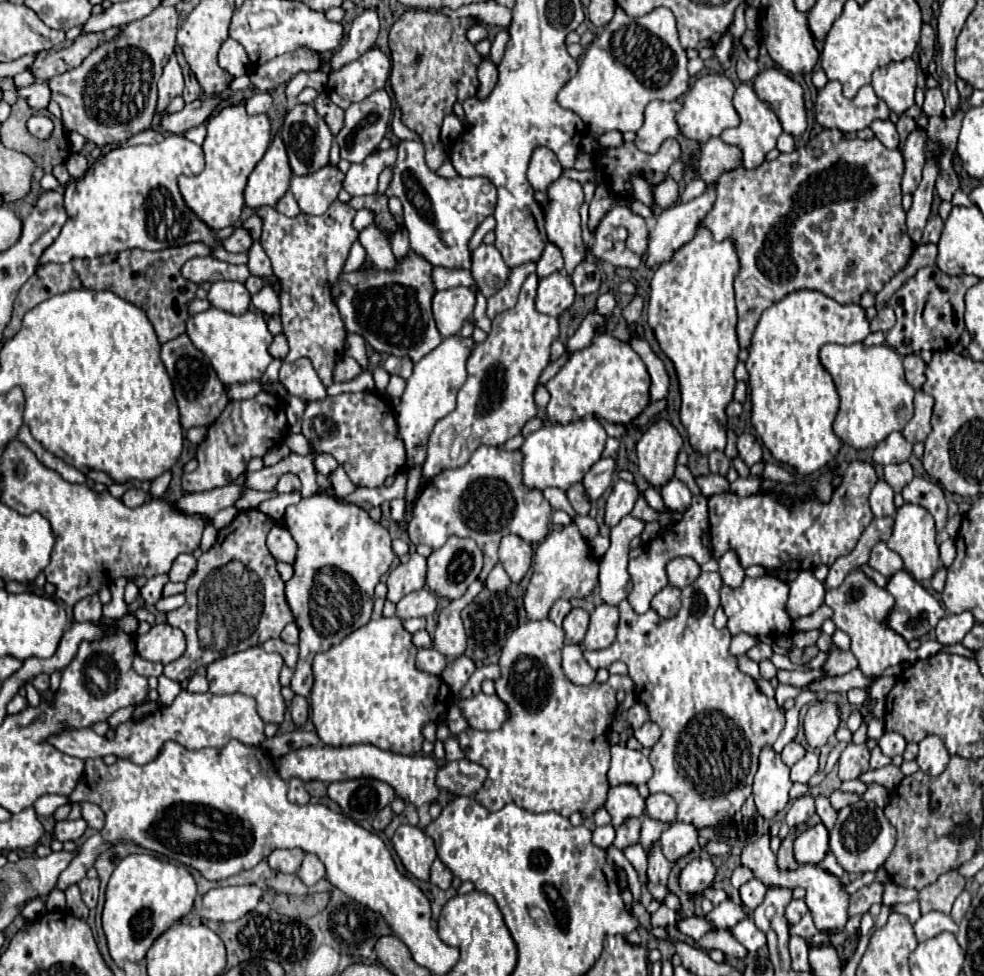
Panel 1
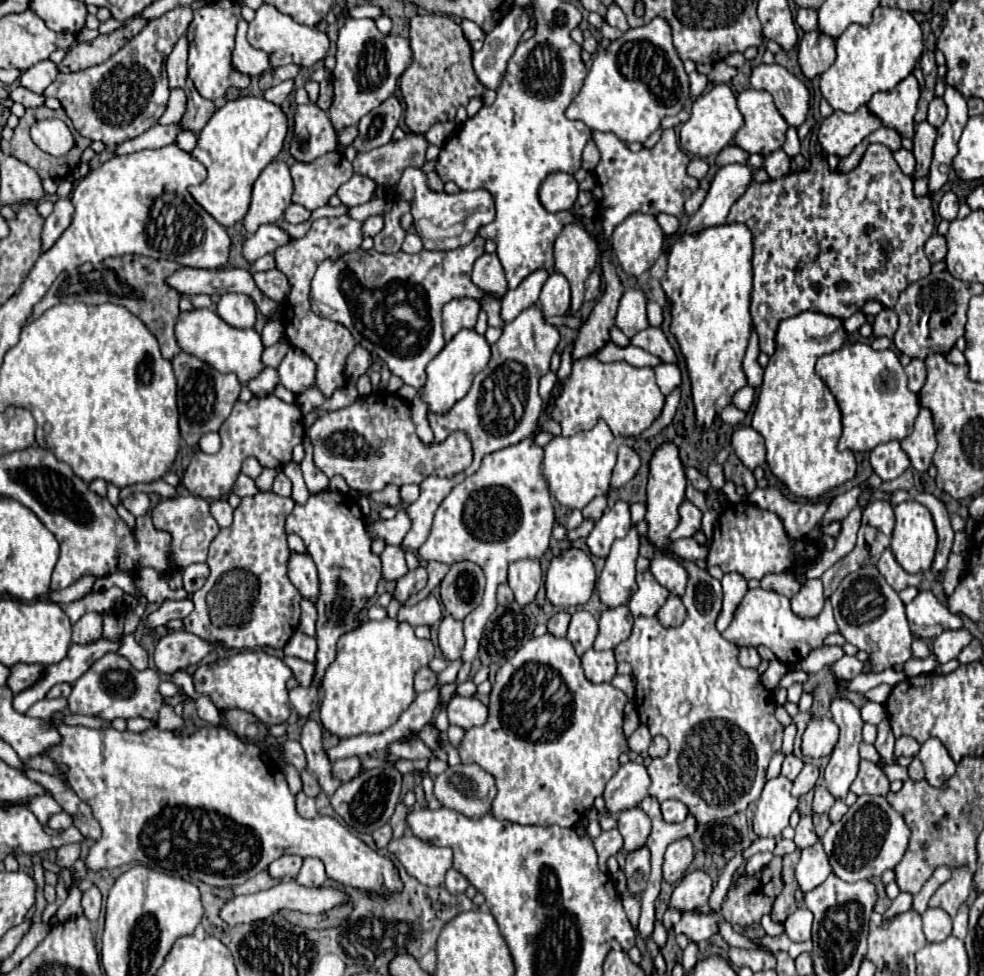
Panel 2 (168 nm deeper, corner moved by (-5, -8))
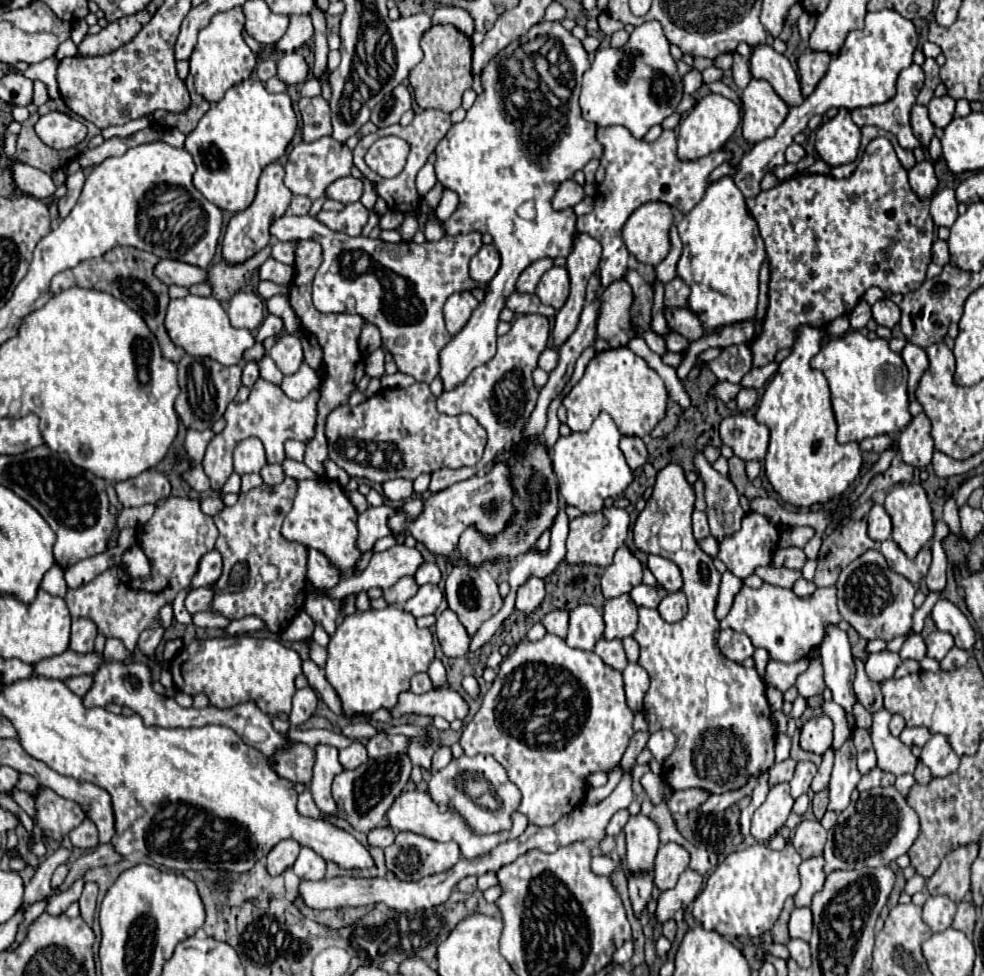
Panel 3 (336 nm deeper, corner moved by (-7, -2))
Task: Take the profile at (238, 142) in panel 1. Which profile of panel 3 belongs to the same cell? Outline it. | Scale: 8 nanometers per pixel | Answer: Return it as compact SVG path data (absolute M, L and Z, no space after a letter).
M257 79L233 85L225 97L213 103L201 117L195 131L187 135L185 149L197 165L193 185L207 201L223 211L239 213L247 209L255 199L261 171L285 155L295 129L297 119L287 93L269 93Z

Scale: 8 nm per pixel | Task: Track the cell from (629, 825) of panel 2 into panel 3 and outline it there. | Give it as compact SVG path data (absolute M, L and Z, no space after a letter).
M631 815L625 825L629 871L651 871L659 847L659 827L647 815Z

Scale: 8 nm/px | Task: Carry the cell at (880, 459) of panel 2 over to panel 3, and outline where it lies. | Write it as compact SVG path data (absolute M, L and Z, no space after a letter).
M877 435L877 437L871 437L871 439L863 439L863 443L859 443L863 451L877 451L877 453L883 453L885 449L891 449L893 447L893 441L889 435Z

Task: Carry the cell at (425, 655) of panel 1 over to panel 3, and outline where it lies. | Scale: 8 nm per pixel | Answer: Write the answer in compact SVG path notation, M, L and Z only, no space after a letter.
M415 673L411 677L411 691L413 693L427 693L429 689L433 689L433 683L427 673Z

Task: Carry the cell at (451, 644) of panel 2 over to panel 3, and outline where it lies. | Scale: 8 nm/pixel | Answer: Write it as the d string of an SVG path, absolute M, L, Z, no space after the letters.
M445 609L435 623L437 639L447 657L461 657L469 649L469 633L451 609Z

